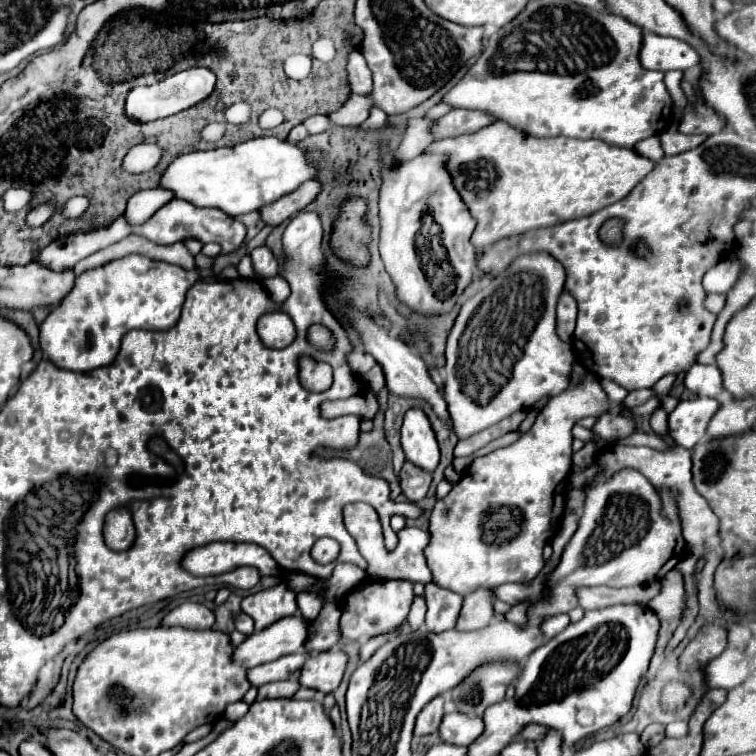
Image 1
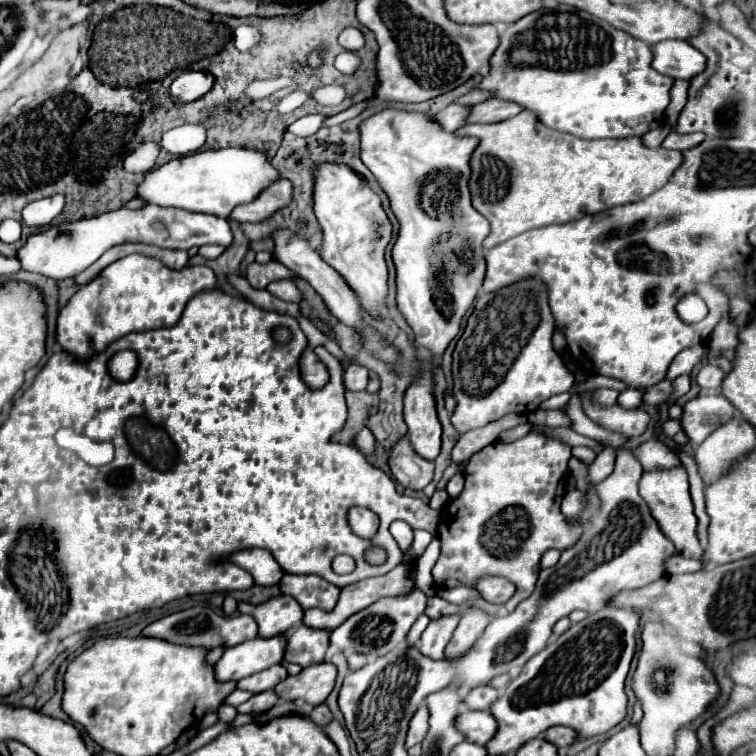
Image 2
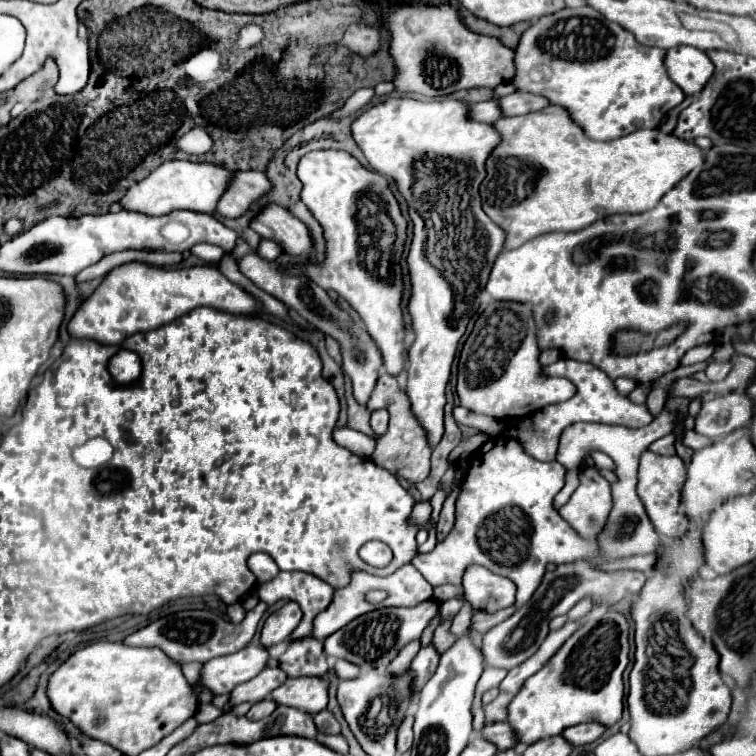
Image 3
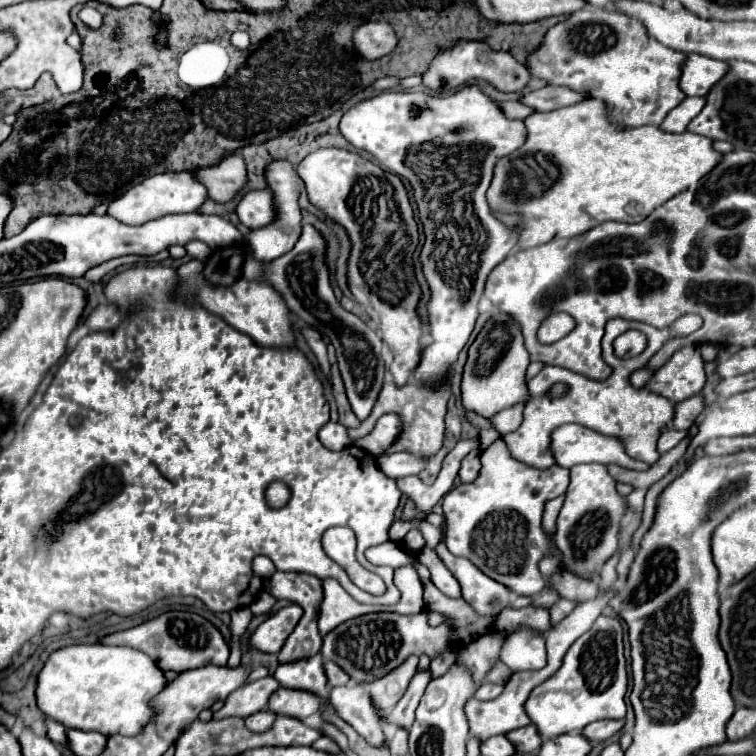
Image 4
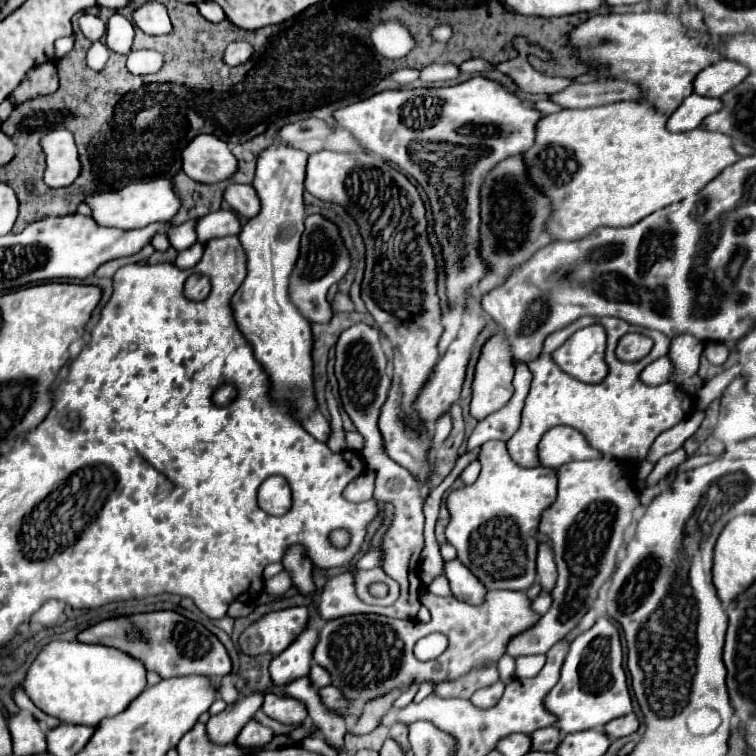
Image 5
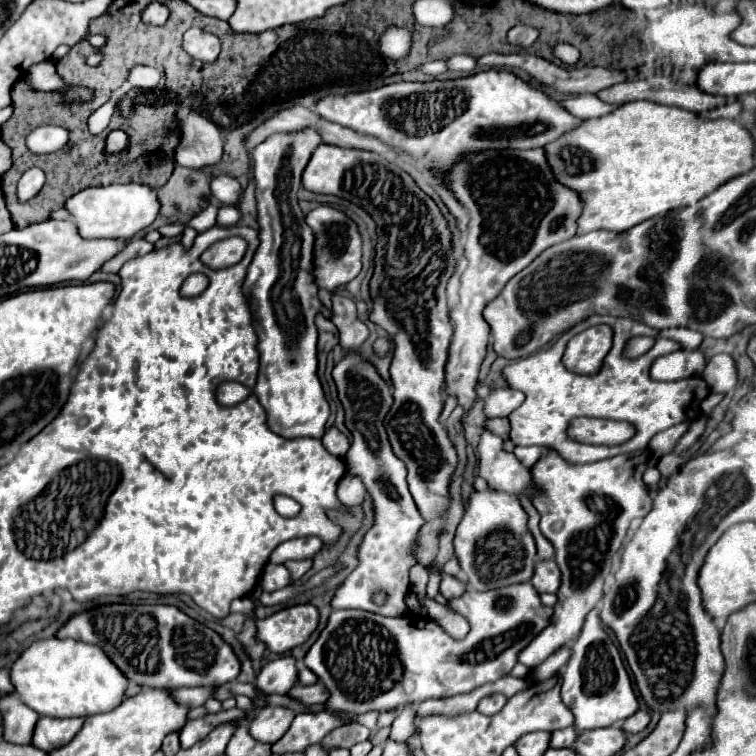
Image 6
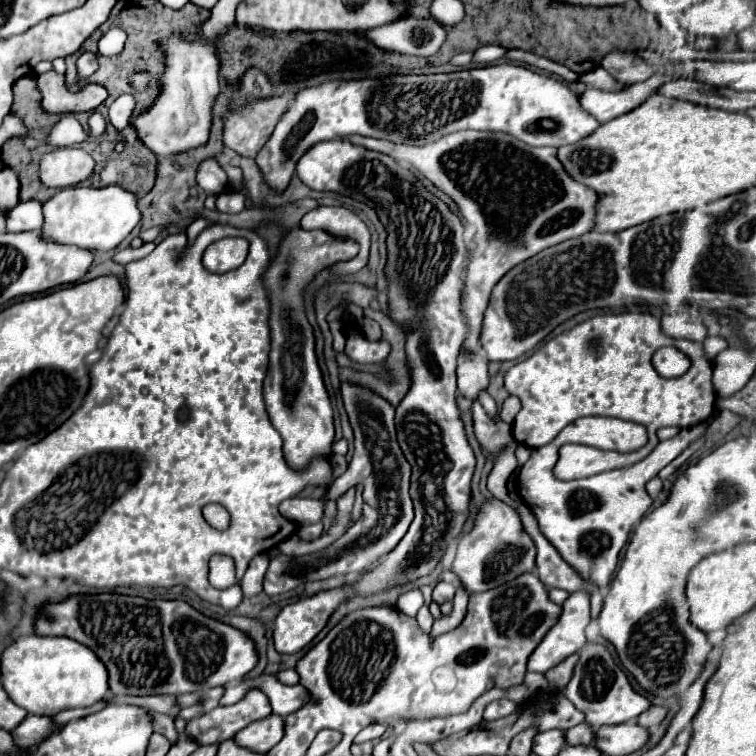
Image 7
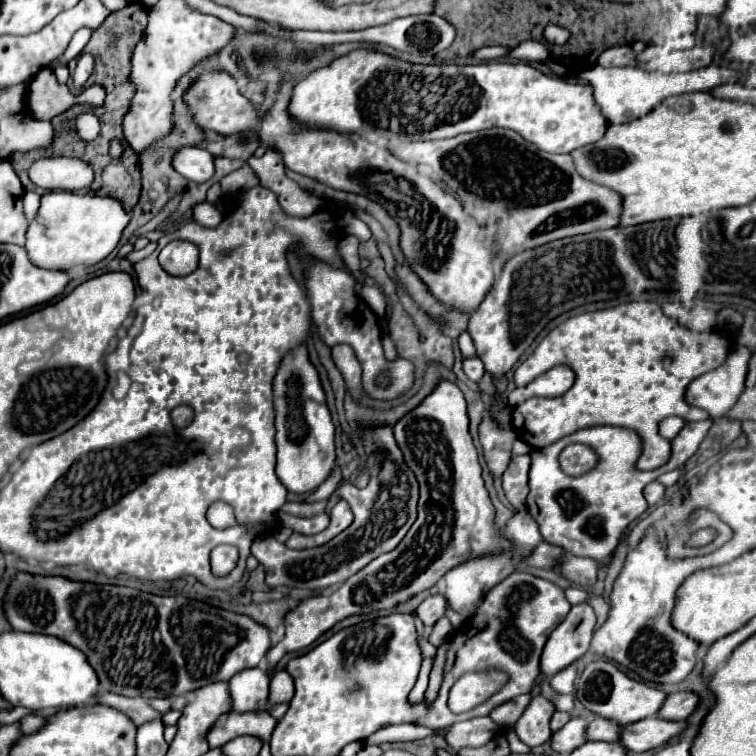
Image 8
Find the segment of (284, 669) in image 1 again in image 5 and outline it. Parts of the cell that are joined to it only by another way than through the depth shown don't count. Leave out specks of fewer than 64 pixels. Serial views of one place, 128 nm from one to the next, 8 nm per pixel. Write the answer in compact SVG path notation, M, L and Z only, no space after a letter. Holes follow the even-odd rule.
M250 694L246 698L238 698L232 706L228 706L224 712L212 716L206 724L208 738L214 744L230 744L236 740L238 732L244 728L248 720L252 720L254 712L262 706L260 694Z

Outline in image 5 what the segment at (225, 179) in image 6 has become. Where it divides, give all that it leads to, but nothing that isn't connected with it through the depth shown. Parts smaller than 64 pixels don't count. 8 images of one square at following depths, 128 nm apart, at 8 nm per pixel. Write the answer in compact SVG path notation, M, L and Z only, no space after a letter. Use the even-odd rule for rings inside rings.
M228 184L224 190L224 200L242 218L254 218L260 212L260 200L256 190L246 184Z

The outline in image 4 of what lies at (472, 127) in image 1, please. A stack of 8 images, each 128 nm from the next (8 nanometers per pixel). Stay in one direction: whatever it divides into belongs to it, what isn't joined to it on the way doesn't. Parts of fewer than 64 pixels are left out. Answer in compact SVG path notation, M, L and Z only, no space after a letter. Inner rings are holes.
M546 86L542 90L528 92L522 102L536 108L538 112L548 112L548 110L558 110L570 104L578 104L586 100L588 96L582 96L582 92L574 92L572 88L558 88L558 86Z

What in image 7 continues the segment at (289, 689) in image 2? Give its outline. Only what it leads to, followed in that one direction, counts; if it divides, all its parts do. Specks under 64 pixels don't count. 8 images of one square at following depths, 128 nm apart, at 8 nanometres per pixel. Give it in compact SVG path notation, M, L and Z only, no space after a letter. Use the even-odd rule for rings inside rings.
M268 716L264 720L256 720L234 736L234 742L242 744L242 748L250 748L252 752L266 754L272 746L276 746L284 736L284 718Z

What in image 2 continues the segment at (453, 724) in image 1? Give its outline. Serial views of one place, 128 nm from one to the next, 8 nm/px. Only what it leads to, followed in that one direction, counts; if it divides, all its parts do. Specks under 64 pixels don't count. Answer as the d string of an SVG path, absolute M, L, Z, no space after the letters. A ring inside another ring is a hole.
M462 712L458 716L458 728L466 734L468 740L476 744L486 744L494 738L494 732L498 730L498 722L490 712Z

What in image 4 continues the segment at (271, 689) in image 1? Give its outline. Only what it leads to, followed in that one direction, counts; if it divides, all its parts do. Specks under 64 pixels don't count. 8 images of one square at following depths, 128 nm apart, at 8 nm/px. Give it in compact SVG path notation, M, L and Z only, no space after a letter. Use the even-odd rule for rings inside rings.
M268 710L256 712L254 716L246 718L246 728L250 728L250 732L266 732L266 728L270 728L270 724L274 724L276 716Z

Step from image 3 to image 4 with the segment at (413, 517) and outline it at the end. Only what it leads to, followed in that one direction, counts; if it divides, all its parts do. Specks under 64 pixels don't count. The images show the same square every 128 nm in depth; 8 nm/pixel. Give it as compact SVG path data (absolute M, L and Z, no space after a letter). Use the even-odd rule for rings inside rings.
M396 520L392 526L390 526L390 540L402 540L414 524L414 520L408 520L408 522L402 522L402 520ZM420 520L420 530L422 530L422 534L424 534L424 540L426 540L426 546L428 546L428 548L434 550L434 548L442 542L442 532L440 532L436 526L428 524L426 520L424 520L424 522Z

